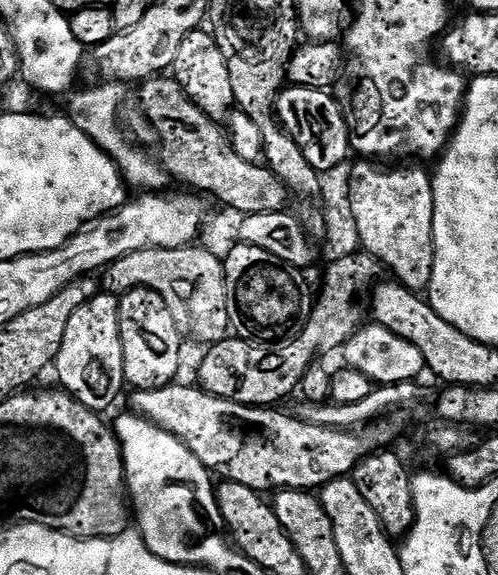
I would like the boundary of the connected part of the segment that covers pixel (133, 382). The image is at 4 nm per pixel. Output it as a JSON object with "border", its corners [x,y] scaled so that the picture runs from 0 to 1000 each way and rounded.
{"border":[[[267,501],[243,510],[237,525],[241,595],[249,609],[249,650],[263,677],[295,682],[327,675],[359,659],[369,586],[353,574],[353,560],[329,518],[295,501]]]}

